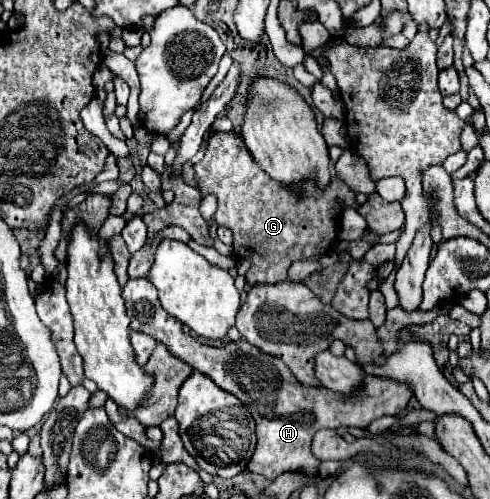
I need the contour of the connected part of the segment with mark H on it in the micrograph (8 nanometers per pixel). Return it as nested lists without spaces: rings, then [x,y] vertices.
[[[147,278],[129,280],[123,288],[123,300],[127,306],[127,314],[131,316],[131,330],[149,334],[151,338],[167,346],[173,356],[183,358],[185,364],[209,376],[217,386],[235,394],[249,408],[257,424],[259,440],[247,468],[253,474],[265,476],[267,480],[275,480],[279,474],[291,470],[303,470],[309,476],[315,476],[319,470],[319,460],[315,460],[311,454],[311,440],[315,432],[339,426],[367,428],[375,418],[401,414],[413,398],[413,390],[409,390],[409,386],[367,372],[361,386],[351,396],[327,390],[323,386],[307,388],[297,382],[297,378],[279,358],[273,358],[271,354],[261,354],[261,350],[257,350],[243,338],[237,342],[229,342],[221,348],[199,344],[191,336],[183,334],[183,324],[177,318],[161,310],[161,304],[157,300],[157,288],[153,288]]]

